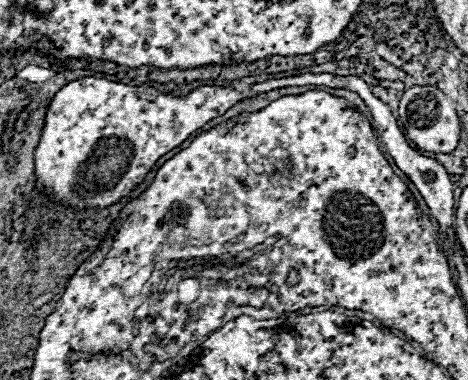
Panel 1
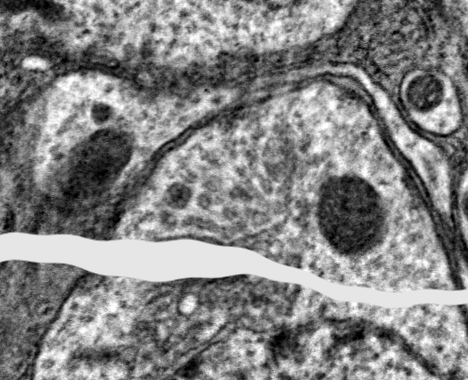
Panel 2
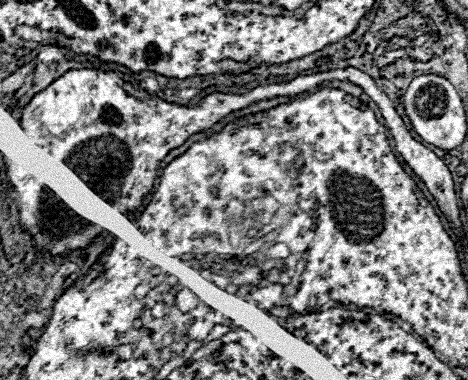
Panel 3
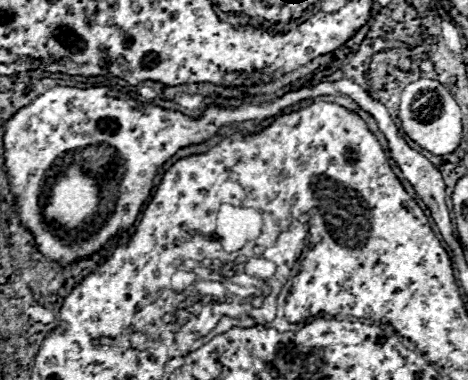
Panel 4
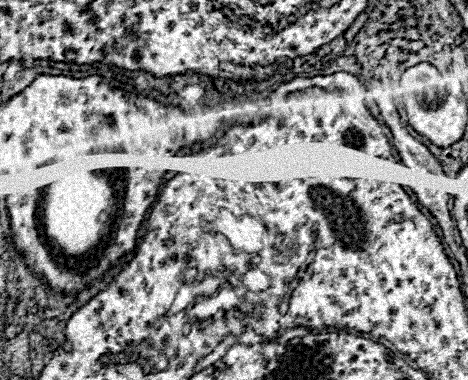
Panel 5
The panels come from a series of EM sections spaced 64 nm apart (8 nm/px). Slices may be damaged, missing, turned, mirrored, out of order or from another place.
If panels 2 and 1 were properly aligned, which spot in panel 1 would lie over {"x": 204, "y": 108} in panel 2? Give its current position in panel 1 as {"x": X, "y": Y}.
{"x": 204, "y": 116}

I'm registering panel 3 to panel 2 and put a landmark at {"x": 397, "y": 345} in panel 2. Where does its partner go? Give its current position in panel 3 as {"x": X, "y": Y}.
{"x": 404, "y": 330}

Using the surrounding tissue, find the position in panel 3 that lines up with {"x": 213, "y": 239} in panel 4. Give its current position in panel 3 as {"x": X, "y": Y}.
{"x": 217, "y": 234}

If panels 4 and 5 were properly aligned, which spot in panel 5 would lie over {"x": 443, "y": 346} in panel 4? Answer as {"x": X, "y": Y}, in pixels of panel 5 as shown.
{"x": 447, "y": 364}

